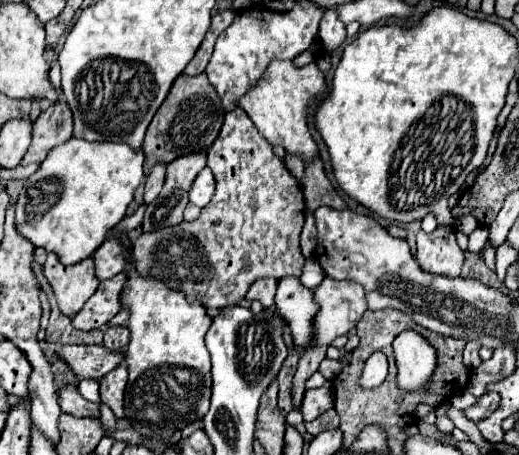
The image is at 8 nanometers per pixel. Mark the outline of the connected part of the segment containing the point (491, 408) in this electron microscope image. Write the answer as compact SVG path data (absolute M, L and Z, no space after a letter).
M485 392L485 394L477 400L475 406L471 406L469 410L465 410L465 414L467 414L467 418L471 418L473 422L477 422L477 420L481 420L481 418L491 416L491 414L499 408L499 404L501 404L501 394L497 394L497 392Z

